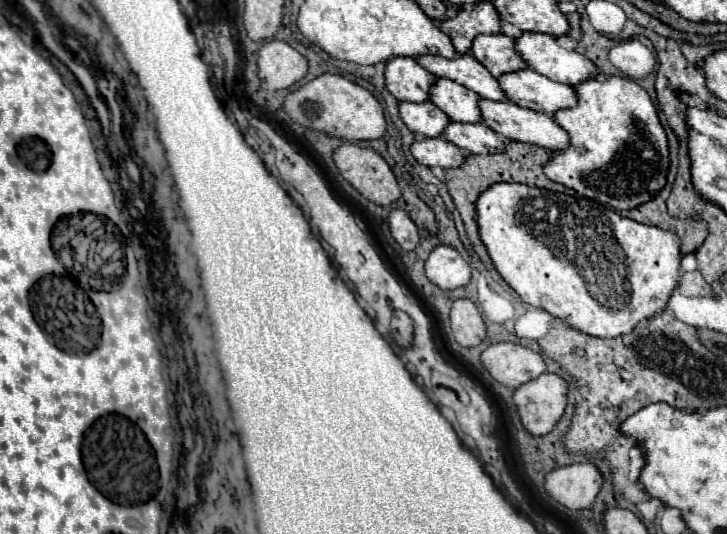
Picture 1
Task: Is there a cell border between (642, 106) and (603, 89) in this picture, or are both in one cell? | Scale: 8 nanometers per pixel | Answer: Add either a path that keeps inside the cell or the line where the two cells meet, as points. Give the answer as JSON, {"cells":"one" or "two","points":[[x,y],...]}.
{"cells":"one","points":[[642,104],[622,107]]}

